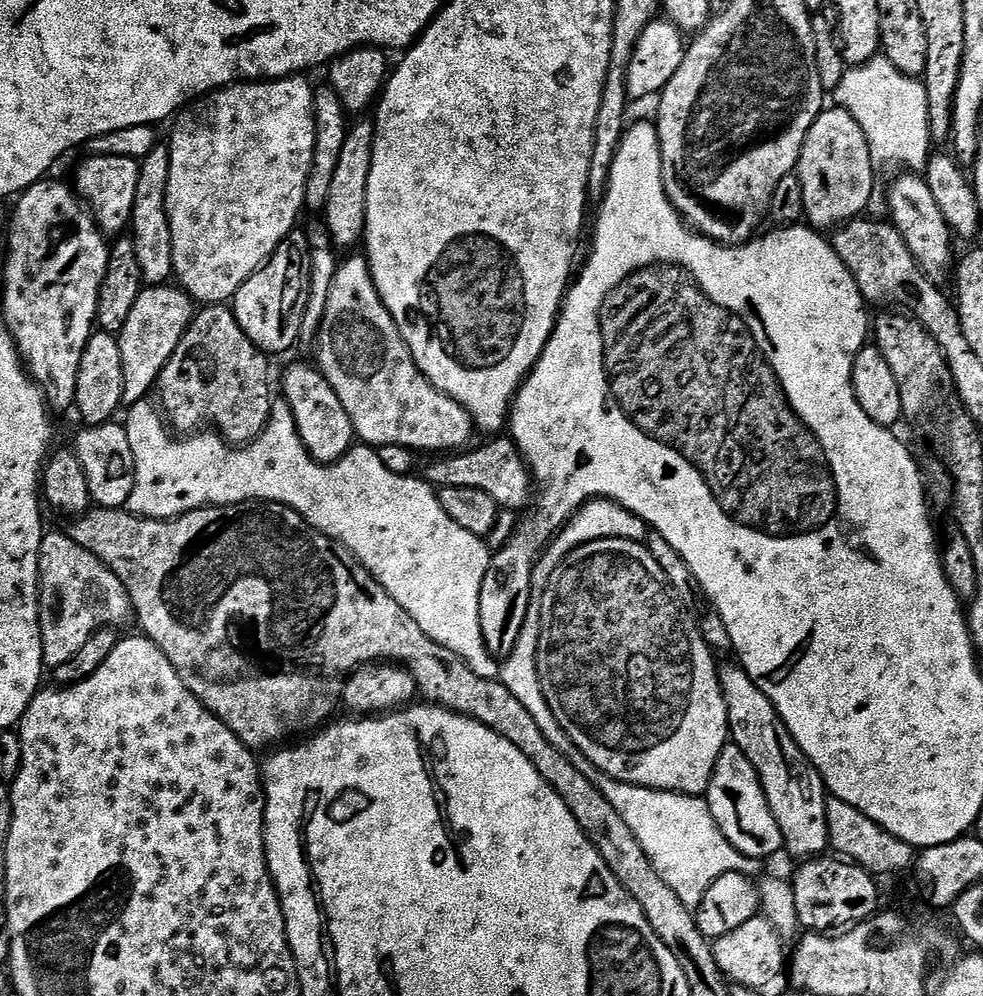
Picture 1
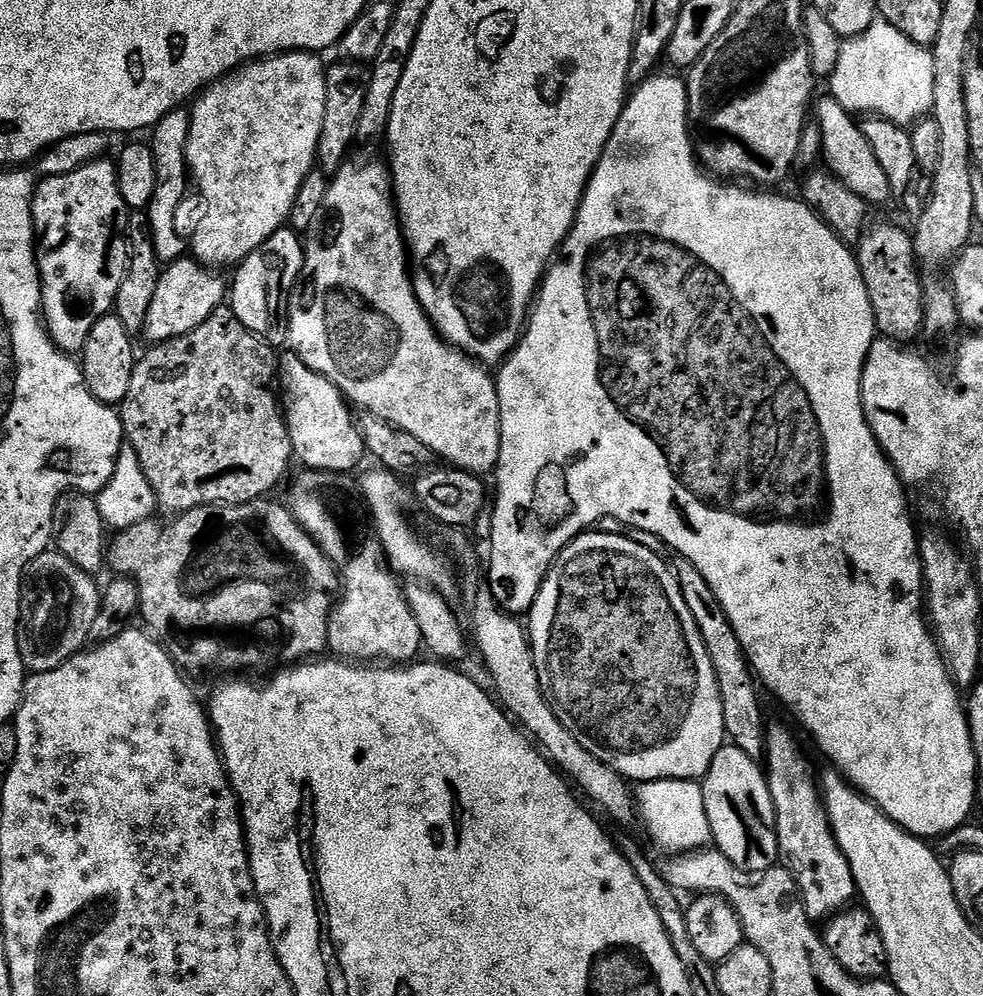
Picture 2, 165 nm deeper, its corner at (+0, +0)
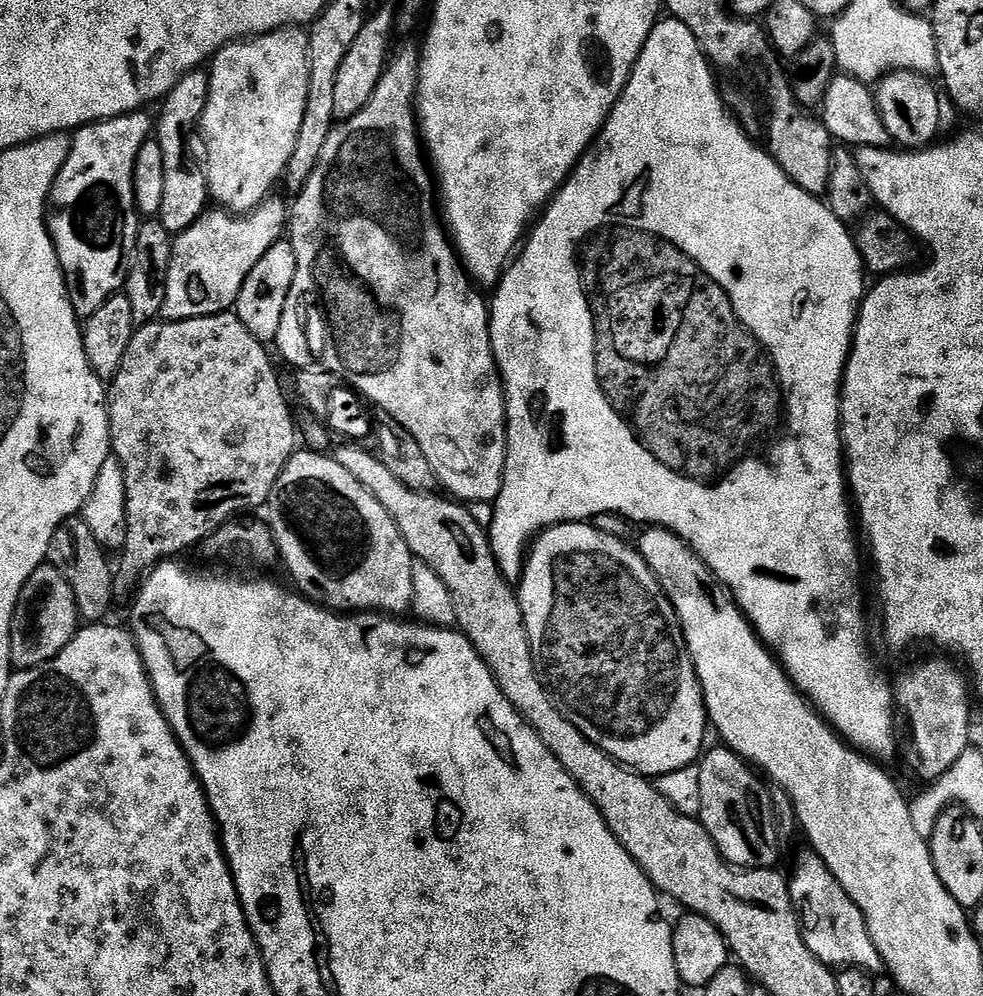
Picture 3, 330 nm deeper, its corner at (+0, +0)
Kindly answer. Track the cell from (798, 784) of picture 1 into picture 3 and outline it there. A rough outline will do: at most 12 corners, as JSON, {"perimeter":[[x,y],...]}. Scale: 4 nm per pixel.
{"perimeter":[[797,854],[788,889],[810,954],[885,971],[864,912],[820,855]]}

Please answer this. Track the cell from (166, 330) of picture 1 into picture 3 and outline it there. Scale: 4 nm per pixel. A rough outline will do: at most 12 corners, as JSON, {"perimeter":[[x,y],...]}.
{"perimeter":[[287,203],[205,211],[175,237],[164,320],[229,311]]}

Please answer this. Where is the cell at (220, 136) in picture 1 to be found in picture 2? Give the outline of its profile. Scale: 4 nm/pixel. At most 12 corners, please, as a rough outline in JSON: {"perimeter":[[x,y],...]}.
{"perimeter":[[251,61],[191,105],[208,216],[190,252],[239,266],[317,167],[326,64]]}

